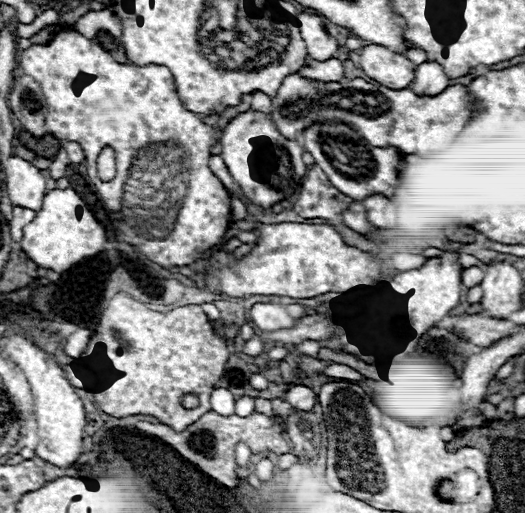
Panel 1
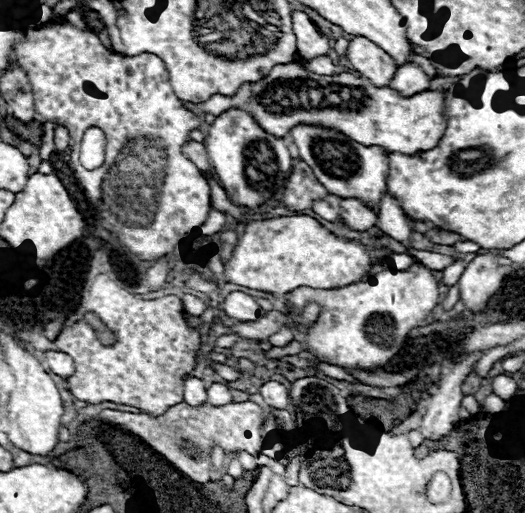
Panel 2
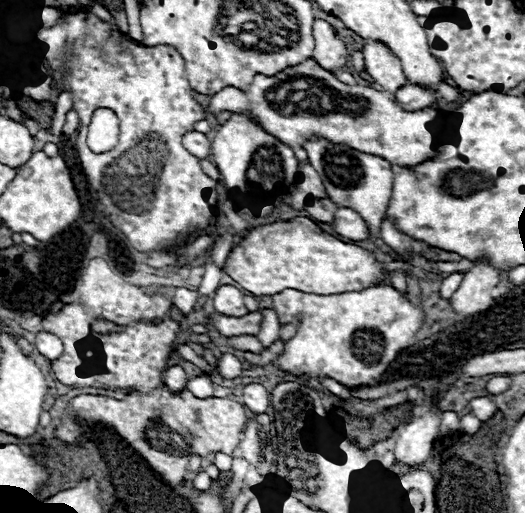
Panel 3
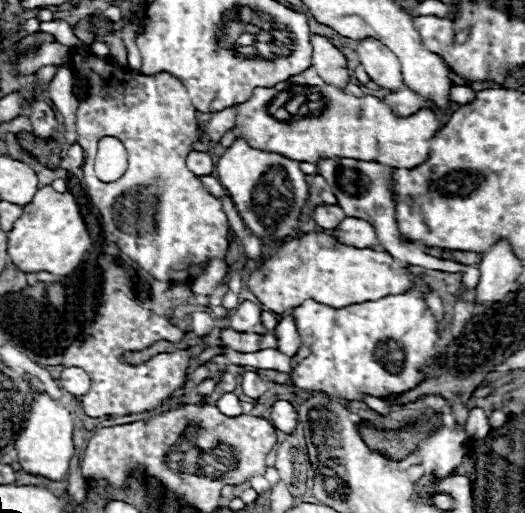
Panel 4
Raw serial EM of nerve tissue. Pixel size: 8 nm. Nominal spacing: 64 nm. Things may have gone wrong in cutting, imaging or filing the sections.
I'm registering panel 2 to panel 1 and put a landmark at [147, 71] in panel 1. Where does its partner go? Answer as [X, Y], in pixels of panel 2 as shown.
[136, 56]

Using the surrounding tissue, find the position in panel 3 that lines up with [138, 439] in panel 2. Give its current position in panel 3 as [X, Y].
[116, 423]

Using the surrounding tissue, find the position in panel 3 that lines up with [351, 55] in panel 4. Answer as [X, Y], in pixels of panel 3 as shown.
[353, 49]

